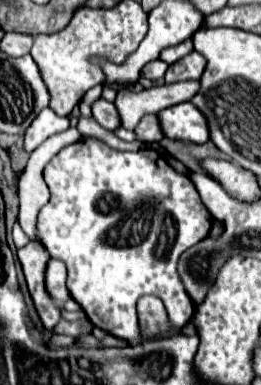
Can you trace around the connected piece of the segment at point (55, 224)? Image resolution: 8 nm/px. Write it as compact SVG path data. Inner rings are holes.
M82 138L80 142L60 150L60 154L46 164L44 182L52 196L38 212L38 240L52 258L66 264L68 292L96 328L114 334L132 346L144 342L136 320L136 302L144 294L154 294L164 302L176 330L190 322L196 306L184 290L176 266L184 250L208 236L212 216L188 176L174 172L154 150L120 152L100 140Z

